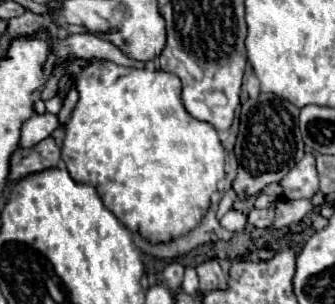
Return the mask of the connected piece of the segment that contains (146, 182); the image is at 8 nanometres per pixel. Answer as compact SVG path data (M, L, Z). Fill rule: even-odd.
M89 58L85 60L87 66L79 68L79 72L73 76L75 78L75 88L79 92L79 100L71 112L71 118L69 122L65 124L65 138L63 138L63 150L61 150L61 158L71 174L71 178L75 182L83 182L83 184L91 184L97 188L105 208L109 208L117 220L121 224L125 224L129 230L137 230L141 232L143 238L147 240L153 240L153 242L165 242L165 240L171 240L171 238L177 238L189 230L193 230L203 214L207 212L209 208L209 198L211 194L217 190L217 182L225 176L225 150L221 146L221 140L219 140L219 134L217 130L207 124L207 122L201 122L201 120L195 120L185 108L183 108L183 102L181 102L181 80L175 76L175 74L169 74L169 72L163 72L163 70L147 70L147 68L127 68L127 66L121 66L121 64L115 64L107 58Z

